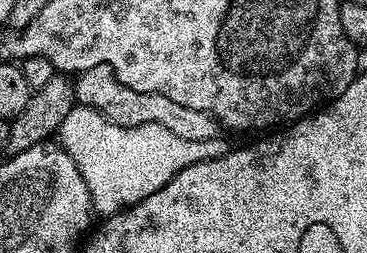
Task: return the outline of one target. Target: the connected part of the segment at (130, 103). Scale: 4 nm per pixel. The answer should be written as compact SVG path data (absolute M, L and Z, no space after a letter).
M103 66L83 70L81 74L75 75L74 98L79 105L94 108L119 126L158 124L186 140L208 140L220 134L218 123L212 115L186 108L154 92L134 92L134 88L126 88L126 84L119 82L116 75Z

